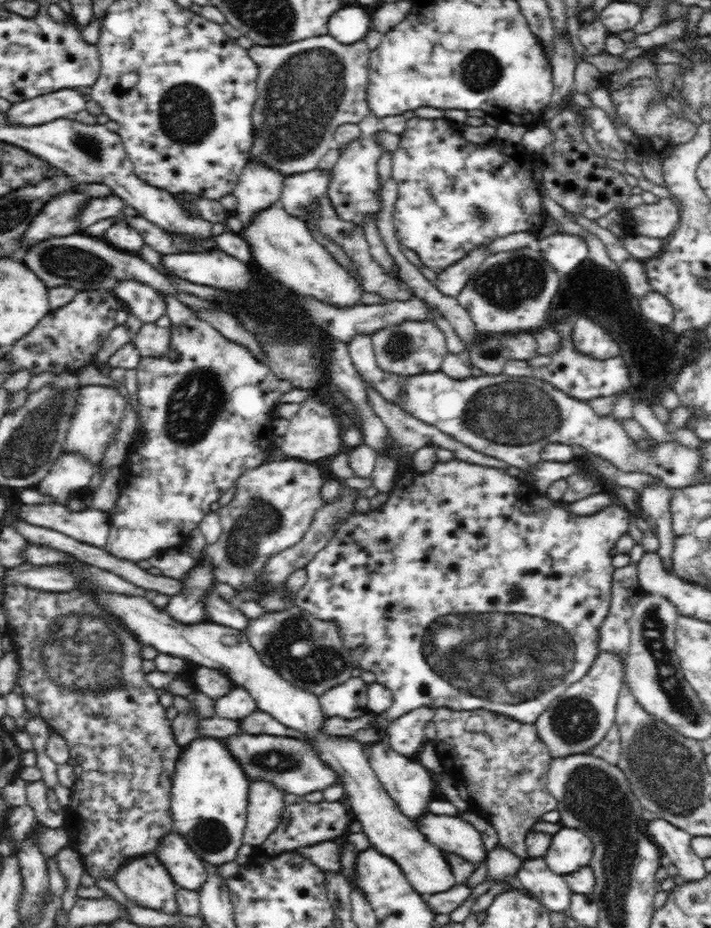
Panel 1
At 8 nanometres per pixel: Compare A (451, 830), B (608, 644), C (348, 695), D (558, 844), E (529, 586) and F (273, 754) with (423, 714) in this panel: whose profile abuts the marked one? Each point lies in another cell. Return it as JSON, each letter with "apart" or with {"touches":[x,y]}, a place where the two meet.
{"A":"apart","B":"apart","C":"apart","D":"apart","E":{"touches":[410,711]},"F":"apart"}

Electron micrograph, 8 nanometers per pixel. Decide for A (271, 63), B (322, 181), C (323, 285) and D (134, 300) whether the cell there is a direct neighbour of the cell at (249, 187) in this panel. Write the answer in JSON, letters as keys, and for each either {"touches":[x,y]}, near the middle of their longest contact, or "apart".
{"A":{"touches":[269,167]},"B":{"touches":[282,188]},"C":{"touches":[260,212]},"D":"apart"}

